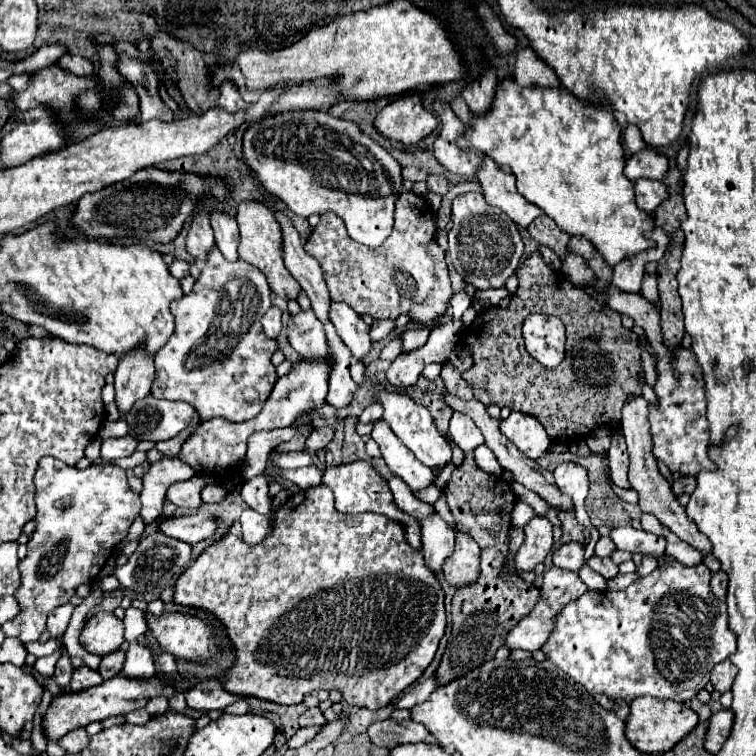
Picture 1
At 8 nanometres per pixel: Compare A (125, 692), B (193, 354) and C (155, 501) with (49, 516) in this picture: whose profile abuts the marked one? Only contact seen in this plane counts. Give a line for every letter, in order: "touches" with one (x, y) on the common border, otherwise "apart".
A: apart
B: apart
C: touches (140, 505)

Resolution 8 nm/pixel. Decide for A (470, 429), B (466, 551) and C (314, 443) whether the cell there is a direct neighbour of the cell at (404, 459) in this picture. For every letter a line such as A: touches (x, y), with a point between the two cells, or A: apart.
A: apart
B: apart
C: apart

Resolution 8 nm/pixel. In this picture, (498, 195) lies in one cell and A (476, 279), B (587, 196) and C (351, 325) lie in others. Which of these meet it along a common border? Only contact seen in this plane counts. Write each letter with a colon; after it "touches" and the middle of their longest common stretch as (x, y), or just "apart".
A: touches (499, 209)
B: touches (515, 183)
C: apart

